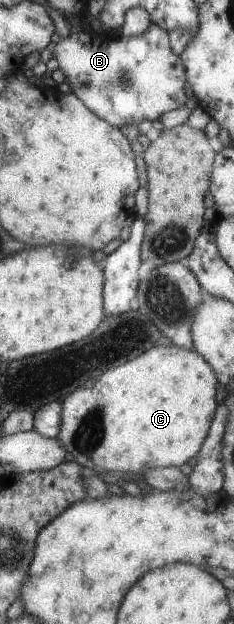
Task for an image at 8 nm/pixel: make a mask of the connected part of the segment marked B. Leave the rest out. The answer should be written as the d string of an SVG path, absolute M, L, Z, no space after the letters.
M151 23L139 35L121 36L109 39L105 32L98 28L87 31L81 29L70 32L54 46L51 56L57 61L58 68L63 72L66 83L72 93L99 119L103 119L112 127L138 125L143 119L156 124L161 113L181 108L186 102L184 85L184 68L178 56L170 49L168 33L161 27Z

